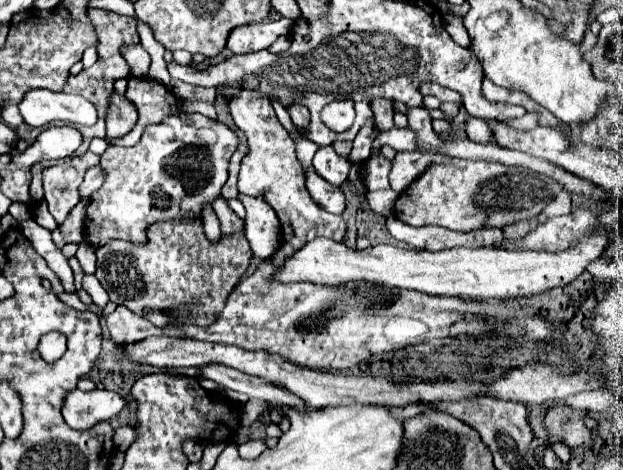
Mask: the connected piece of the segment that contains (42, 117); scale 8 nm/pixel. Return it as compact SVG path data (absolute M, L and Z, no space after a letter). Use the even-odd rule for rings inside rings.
M30 90L18 104L20 114L30 126L44 126L52 120L70 124L92 126L98 120L96 106L78 94L52 92L52 90Z

